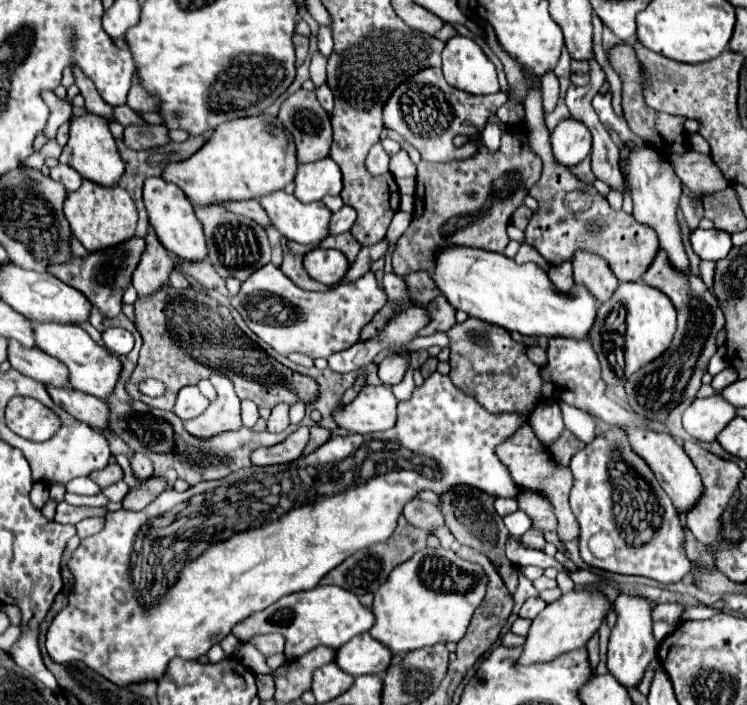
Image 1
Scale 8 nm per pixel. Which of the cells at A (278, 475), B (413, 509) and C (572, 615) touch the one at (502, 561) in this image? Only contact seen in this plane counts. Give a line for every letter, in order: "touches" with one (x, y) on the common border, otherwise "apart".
A: touches (471, 486)
B: touches (442, 515)
C: apart

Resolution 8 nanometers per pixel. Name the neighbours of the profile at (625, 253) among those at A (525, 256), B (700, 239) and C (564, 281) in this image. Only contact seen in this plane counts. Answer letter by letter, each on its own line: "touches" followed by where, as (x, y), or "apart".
A: touches (538, 253)
B: apart
C: touches (561, 263)

